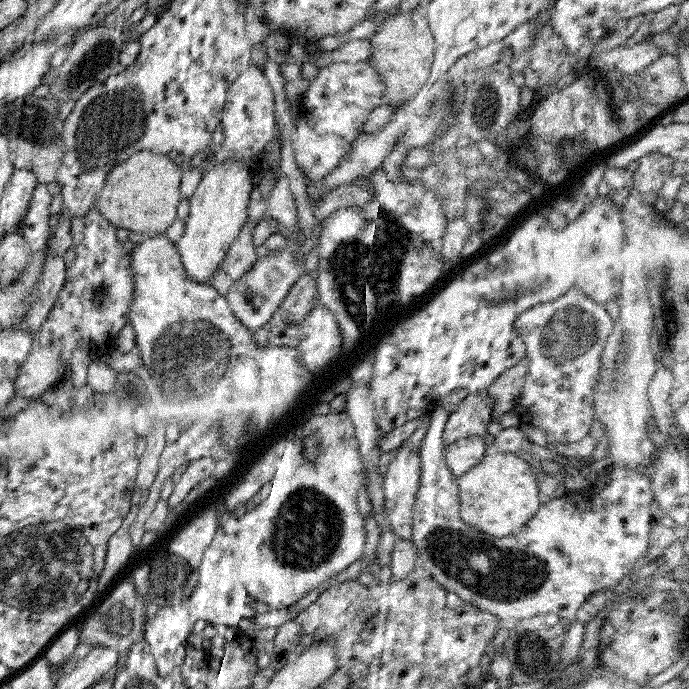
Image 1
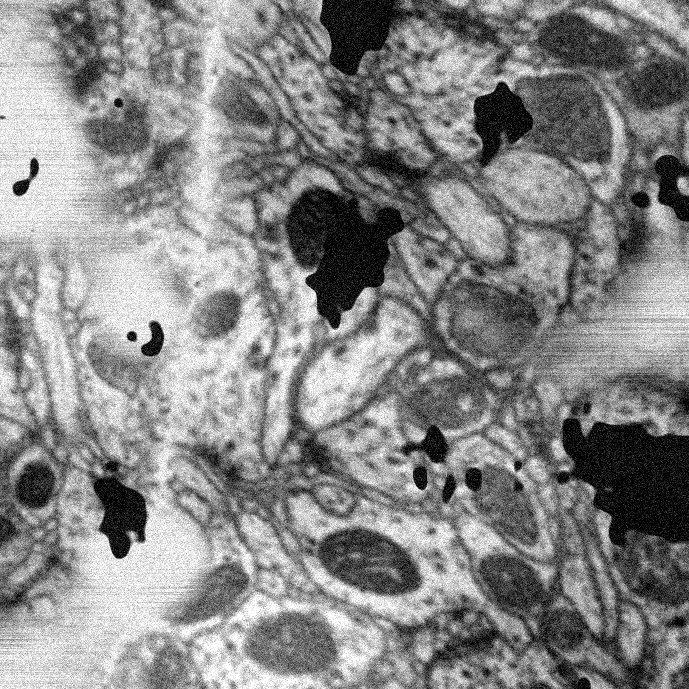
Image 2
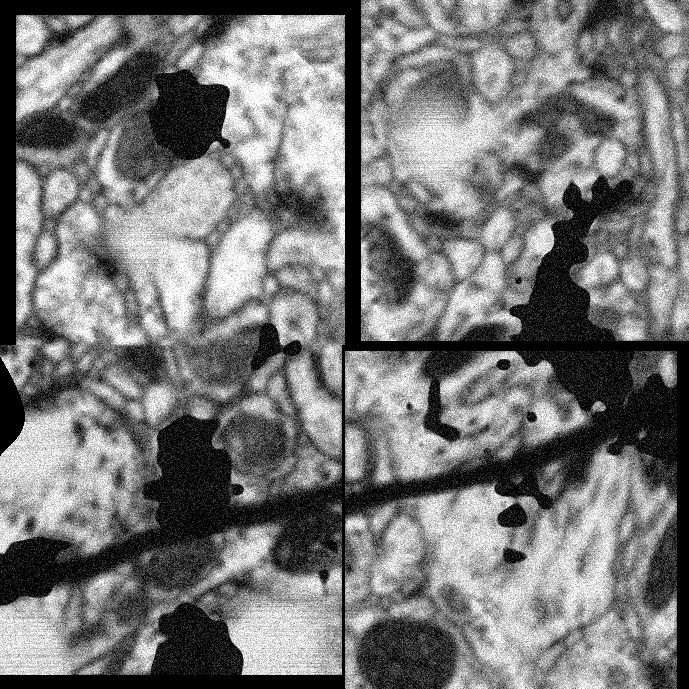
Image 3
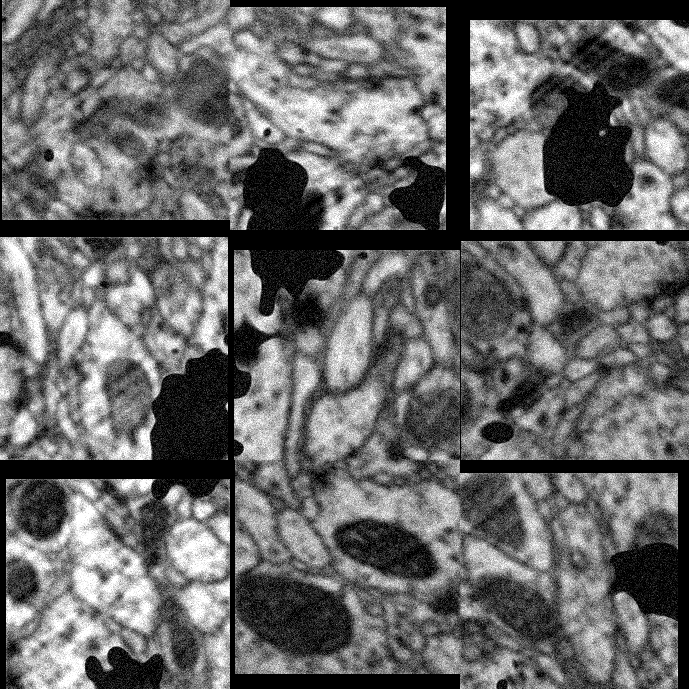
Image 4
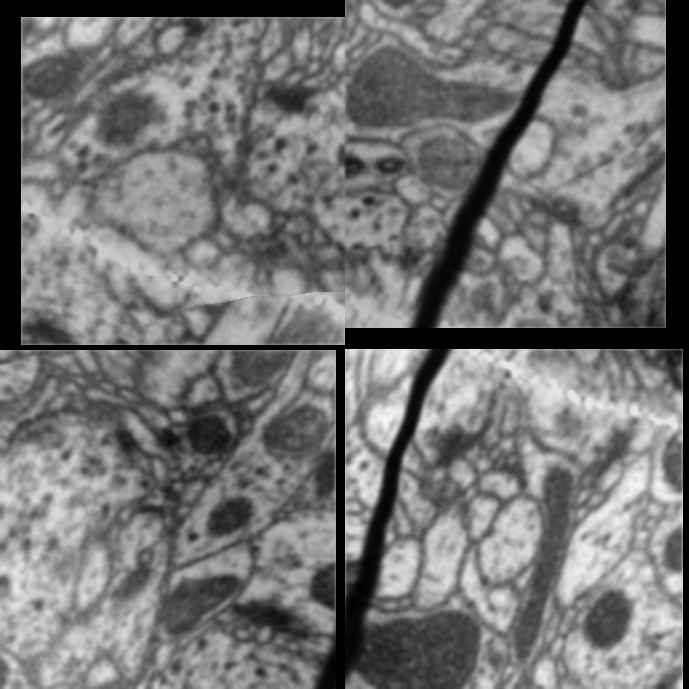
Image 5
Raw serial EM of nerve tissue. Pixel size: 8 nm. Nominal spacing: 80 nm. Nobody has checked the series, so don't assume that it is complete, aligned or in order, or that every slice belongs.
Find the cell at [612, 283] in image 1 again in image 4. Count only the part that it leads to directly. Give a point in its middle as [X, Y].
[127, 304]

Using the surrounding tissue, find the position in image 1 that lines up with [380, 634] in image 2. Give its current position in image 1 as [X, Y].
[305, 621]

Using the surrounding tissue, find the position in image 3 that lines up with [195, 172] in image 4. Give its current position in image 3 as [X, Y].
[482, 195]

